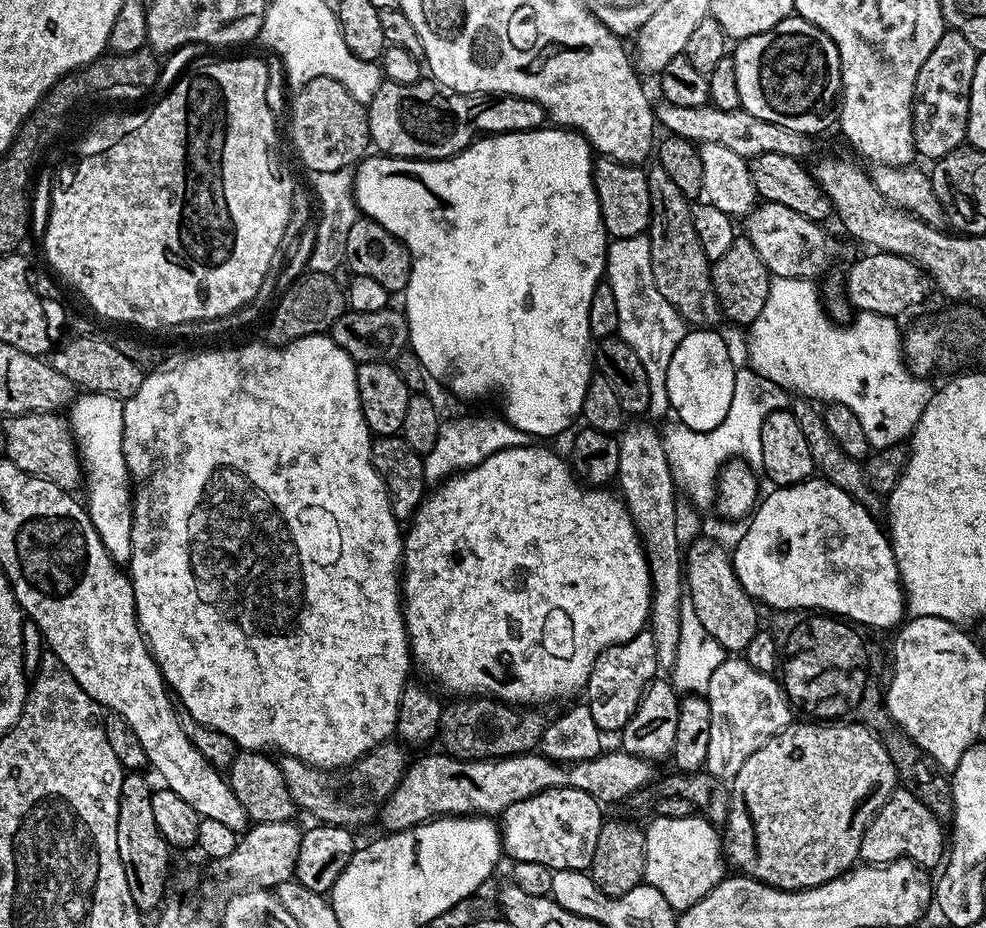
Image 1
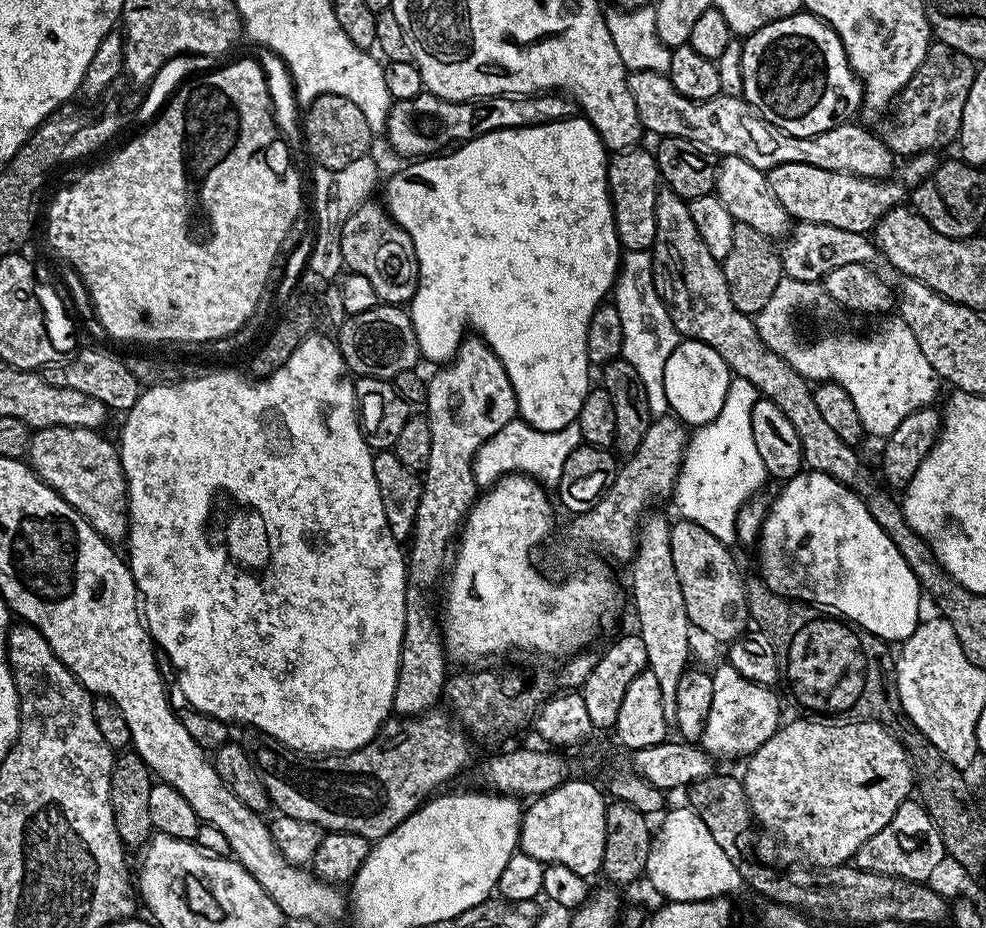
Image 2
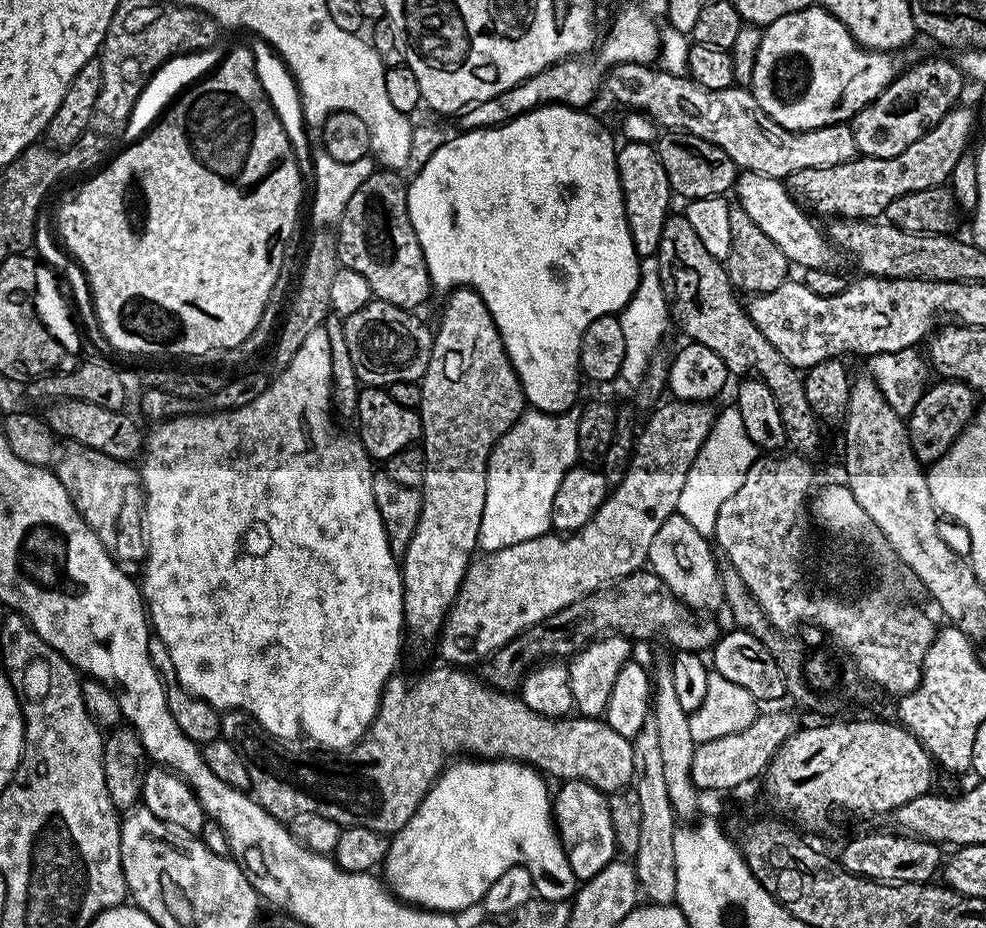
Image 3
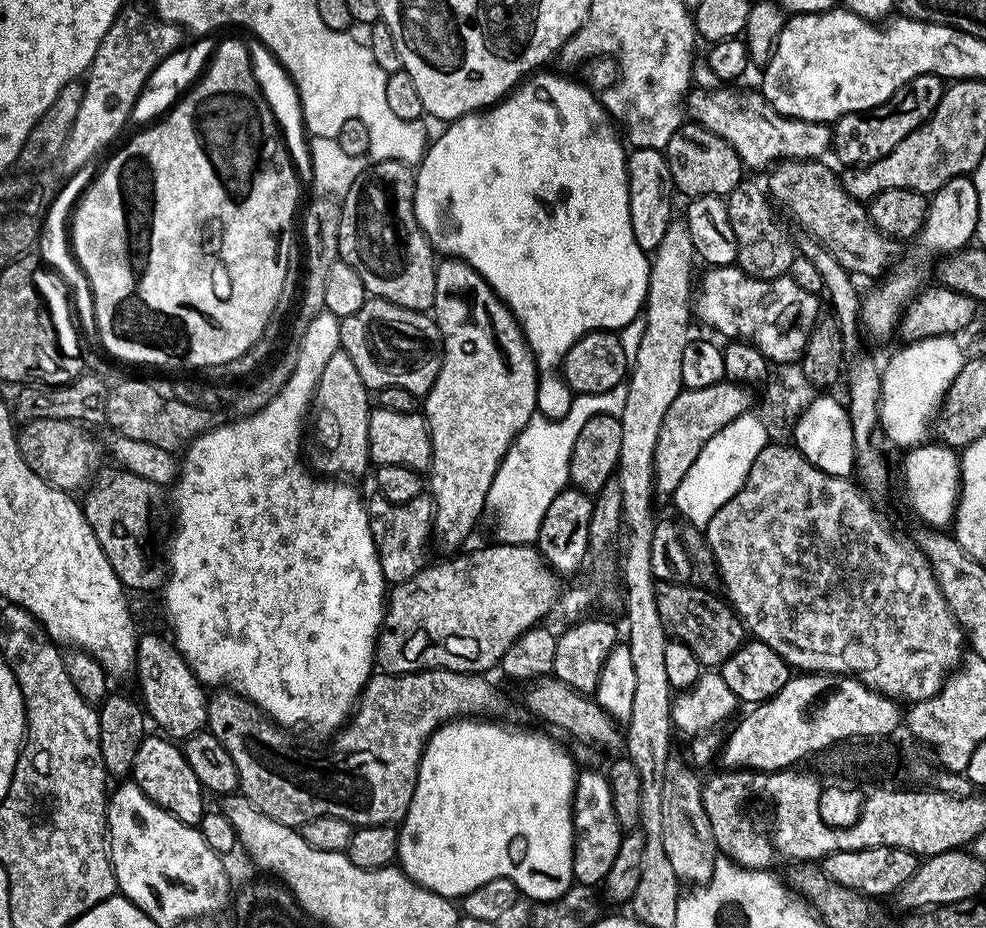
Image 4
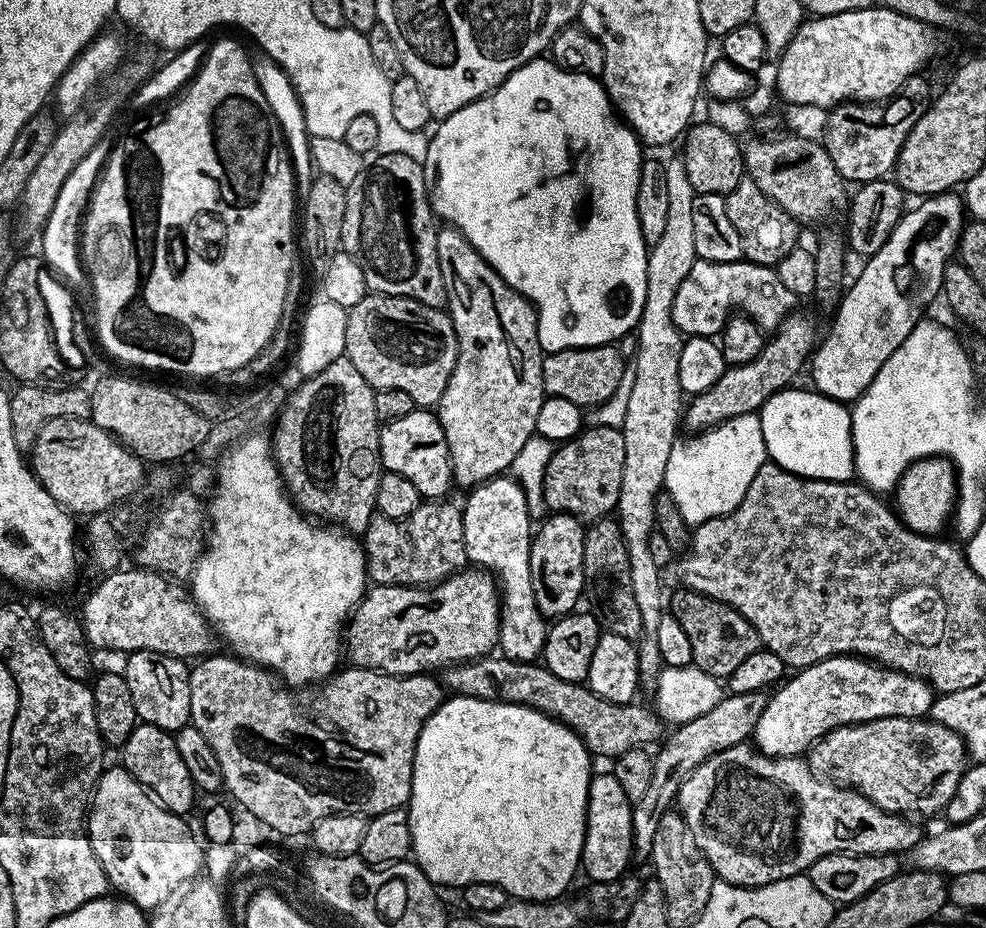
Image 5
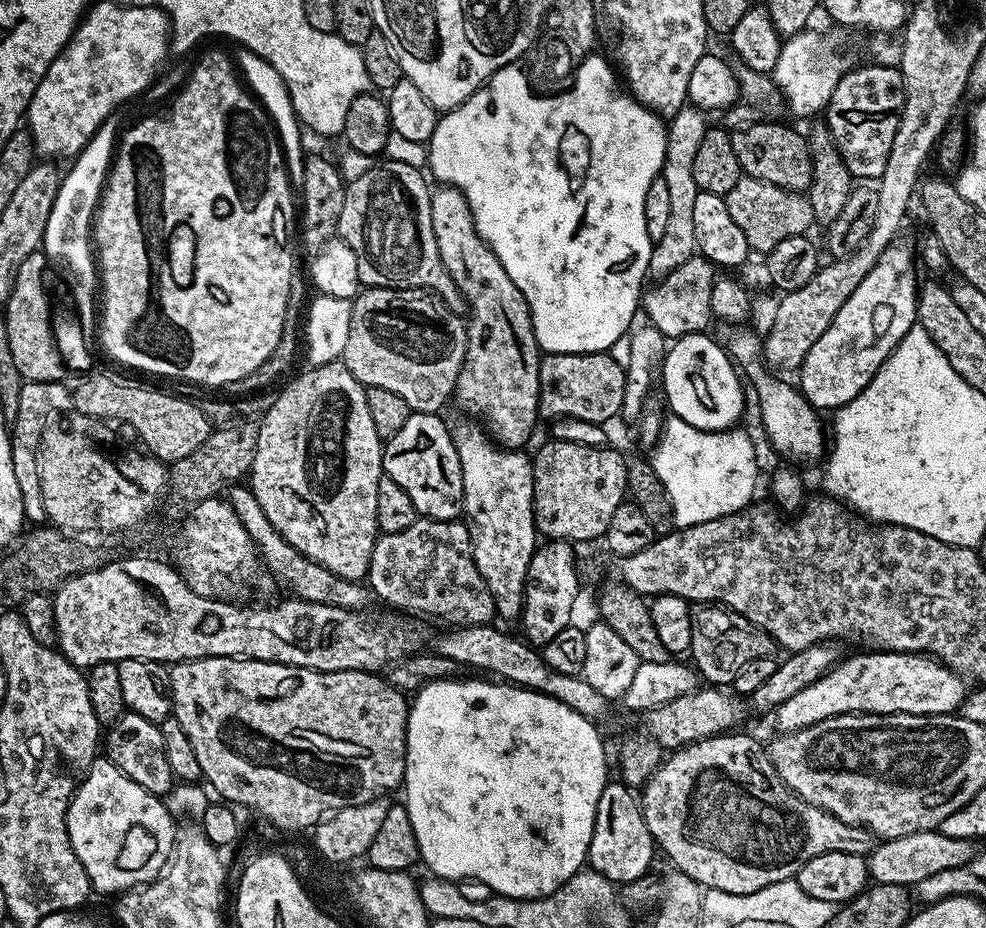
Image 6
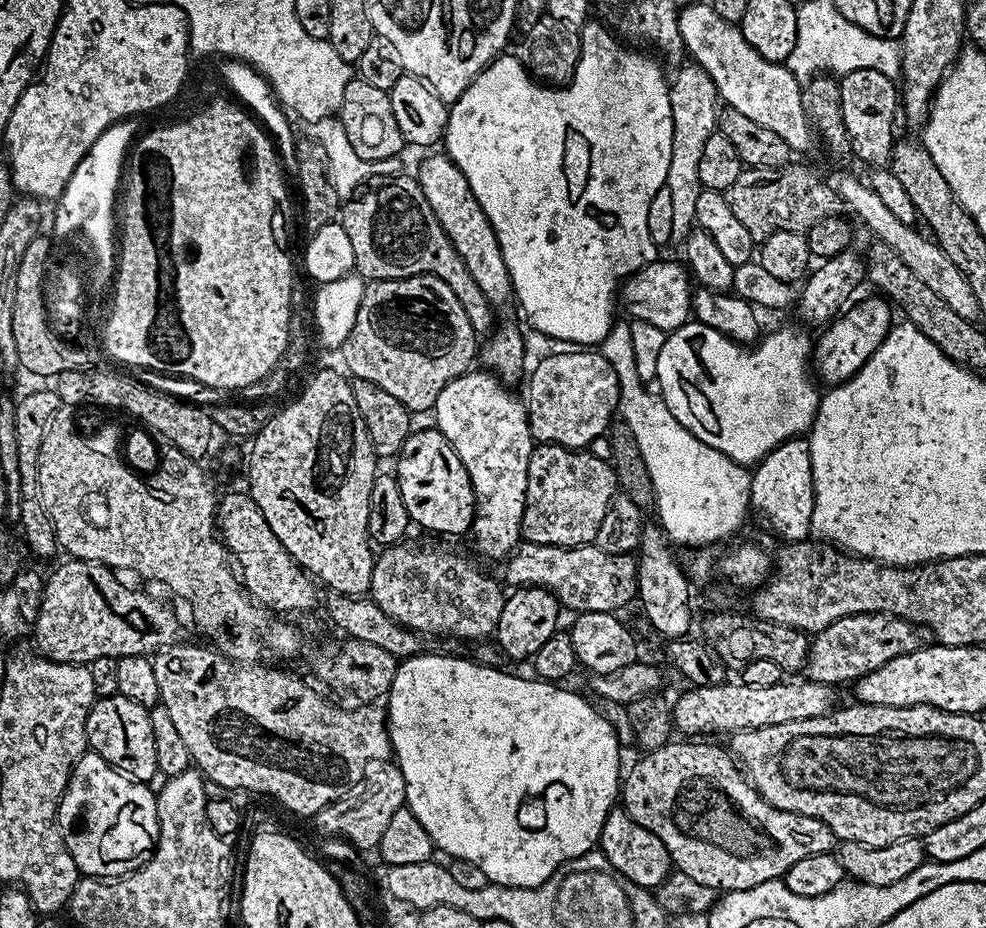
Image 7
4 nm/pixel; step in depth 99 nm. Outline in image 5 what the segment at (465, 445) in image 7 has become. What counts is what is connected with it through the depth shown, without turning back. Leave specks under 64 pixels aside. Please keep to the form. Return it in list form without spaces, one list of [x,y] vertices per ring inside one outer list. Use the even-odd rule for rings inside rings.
[[[499,476],[484,481],[469,491],[462,506],[463,541],[469,563],[489,571],[497,579],[500,589],[499,653],[512,661],[535,663],[542,655],[548,633],[547,619],[538,610],[536,591],[533,590],[532,571],[529,568],[529,546],[532,544],[532,519],[525,493],[519,483],[510,476]]]

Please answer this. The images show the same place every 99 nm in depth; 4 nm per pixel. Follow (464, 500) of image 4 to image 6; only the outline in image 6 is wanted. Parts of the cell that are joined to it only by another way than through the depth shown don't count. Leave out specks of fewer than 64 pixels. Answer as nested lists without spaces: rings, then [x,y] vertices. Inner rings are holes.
[[[436,186],[431,189],[431,194],[430,222],[434,222],[434,238],[438,238],[438,254],[442,254],[442,266],[450,270],[450,278],[454,278],[468,304],[468,341],[466,358],[462,362],[462,370],[456,383],[458,400],[460,396],[462,407],[484,416],[483,423],[497,445],[509,450],[523,449],[523,444],[531,438],[532,431],[536,428],[536,420],[540,416],[538,370],[542,359],[528,303],[518,286],[512,284],[510,274],[506,274],[506,266],[498,262],[494,250],[490,250],[490,246],[478,234],[474,226],[474,214],[470,214],[470,202],[466,202],[462,190],[451,186]]]

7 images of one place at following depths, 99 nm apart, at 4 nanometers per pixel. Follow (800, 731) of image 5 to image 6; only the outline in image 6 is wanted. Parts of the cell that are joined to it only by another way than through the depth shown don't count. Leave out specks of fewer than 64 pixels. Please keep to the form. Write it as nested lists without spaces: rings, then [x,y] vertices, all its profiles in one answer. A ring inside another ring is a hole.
[[[879,650],[861,653],[840,660],[826,675],[780,705],[774,712],[778,730],[796,732],[826,718],[858,713],[946,716],[955,713],[966,699],[964,677],[934,656]]]

